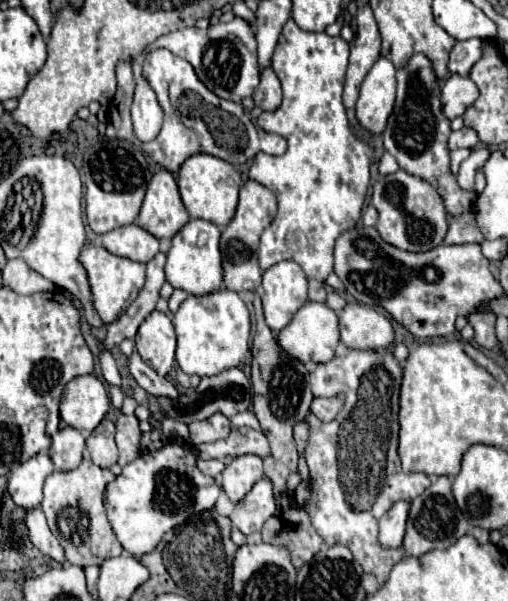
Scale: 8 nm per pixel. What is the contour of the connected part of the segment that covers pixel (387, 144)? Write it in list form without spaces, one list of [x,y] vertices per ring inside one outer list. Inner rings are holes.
[[[414,54],[408,66],[396,72],[396,80],[398,80],[398,96],[394,112],[390,114],[388,126],[382,134],[384,148],[398,160],[402,170],[428,180],[440,192],[448,214],[460,216],[462,212],[472,210],[476,192],[460,190],[460,186],[456,184],[456,176],[448,170],[450,158],[446,150],[446,140],[450,136],[450,122],[442,114],[440,88],[432,72],[432,64],[428,62],[426,56]]]

